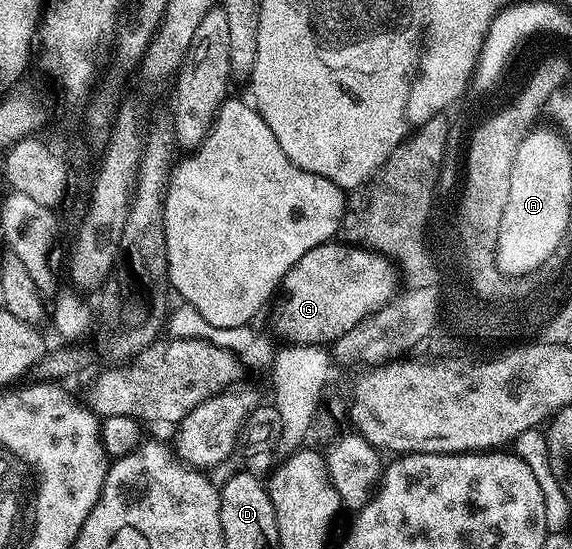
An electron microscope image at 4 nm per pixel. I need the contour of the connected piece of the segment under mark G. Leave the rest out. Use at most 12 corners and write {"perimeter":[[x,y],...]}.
{"perimeter":[[339,241],[281,281],[275,331],[331,345],[396,294],[390,262]]}

